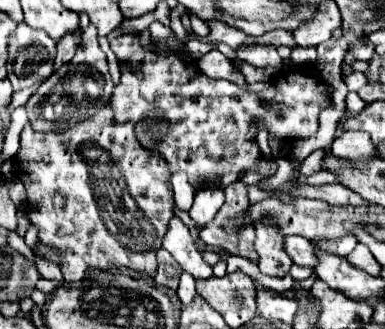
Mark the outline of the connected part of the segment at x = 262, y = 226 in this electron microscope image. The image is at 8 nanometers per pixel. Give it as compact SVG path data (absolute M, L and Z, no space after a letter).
M263 216L255 222L257 240L255 250L259 254L259 270L269 276L283 276L289 272L293 260L285 252L285 236L279 230L279 224L273 220L273 216Z

